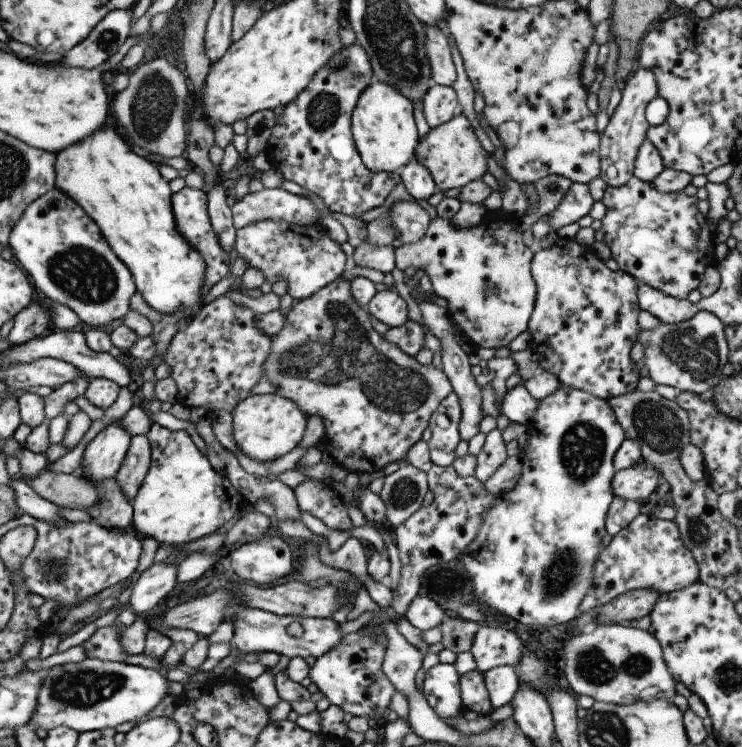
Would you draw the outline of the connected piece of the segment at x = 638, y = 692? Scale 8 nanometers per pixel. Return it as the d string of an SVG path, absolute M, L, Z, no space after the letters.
M621 623L612 625L588 626L578 636L562 637L563 671L569 688L579 695L590 696L594 701L630 705L637 701L649 701L651 698L671 701L675 692L675 682L664 663L662 648L651 633L633 629Z

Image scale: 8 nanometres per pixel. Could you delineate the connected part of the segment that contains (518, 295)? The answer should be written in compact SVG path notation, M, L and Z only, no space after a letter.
M487 212L479 224L462 229L455 228L449 220L436 216L429 221L425 234L417 242L401 243L394 248L393 265L401 272L405 268L423 270L430 280L431 292L446 300L451 322L460 328L460 332L474 349L507 347L526 330L536 299L536 286L530 273L530 260L534 250L521 241L522 232L503 213Z

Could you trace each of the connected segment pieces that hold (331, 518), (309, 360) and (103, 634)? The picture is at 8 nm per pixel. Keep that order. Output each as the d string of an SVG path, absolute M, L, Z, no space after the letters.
M311 478L301 481L293 490L296 506L321 520L327 528L350 530L351 523L343 500L331 489L322 487L320 482Z
M339 276L329 284L322 286L315 294L294 301L292 307L284 311L283 326L274 335L270 336L269 352L264 358L262 372L264 373L263 379L275 386L274 393L276 395L279 394L296 404L297 408L307 418L315 415L322 420L324 430L322 440L326 446L321 446L320 452L327 453L335 464L342 466L349 473L358 474L367 471L369 474L371 471L380 470L393 461L397 461L399 467L407 464L406 460L403 459L406 456L406 452L421 438L421 432L430 423L429 418L432 416L432 412L445 396L452 391L452 388L441 369L434 368L431 363L428 366L417 363L413 357L401 352L399 348L385 340L371 327L368 311L357 301L354 301L350 295L350 282L351 280L344 280Z
M113 624L98 628L80 646L89 658L98 658L104 661L123 661L127 656L117 641Z

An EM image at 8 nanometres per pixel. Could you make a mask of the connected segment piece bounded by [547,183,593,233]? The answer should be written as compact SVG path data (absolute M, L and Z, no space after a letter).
M571 183L559 201L557 208L550 215L547 215L550 233L555 233L555 230L561 226L573 224L581 216L588 214L592 202L593 200L588 193L588 185Z

